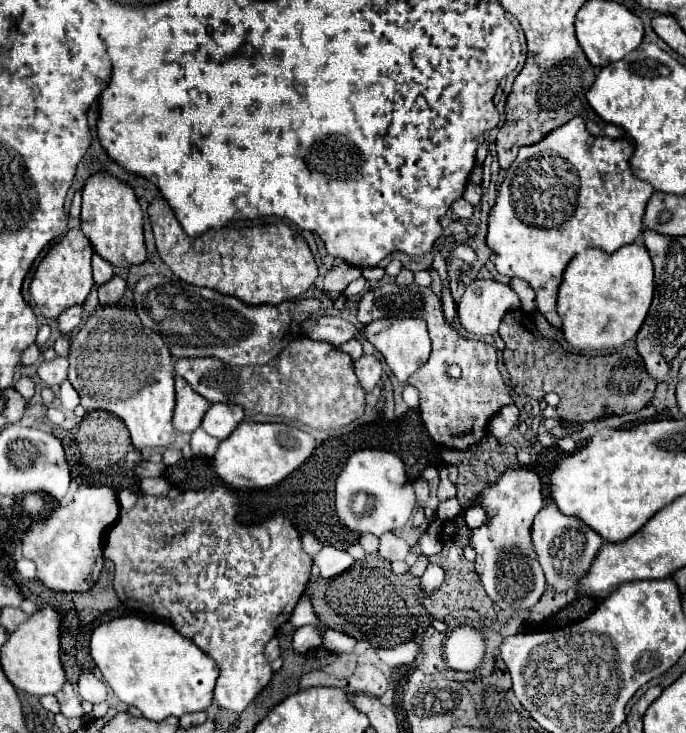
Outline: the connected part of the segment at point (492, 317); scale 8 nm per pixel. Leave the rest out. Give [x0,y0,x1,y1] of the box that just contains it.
[458,279,520,337]

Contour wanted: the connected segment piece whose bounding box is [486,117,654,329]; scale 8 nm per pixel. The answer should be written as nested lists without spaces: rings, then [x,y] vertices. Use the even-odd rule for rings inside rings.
[[[574,117],[560,129],[548,133],[536,145],[520,147],[518,157],[506,171],[496,203],[488,215],[486,245],[496,253],[496,271],[506,277],[520,277],[536,291],[538,311],[550,325],[560,329],[560,317],[556,313],[556,295],[562,279],[562,271],[568,261],[586,247],[600,247],[606,253],[614,253],[622,245],[634,243],[642,233],[642,217],[646,203],[652,195],[652,185],[638,181],[630,171],[630,157],[634,147],[626,139],[594,137],[586,131],[584,121]]]

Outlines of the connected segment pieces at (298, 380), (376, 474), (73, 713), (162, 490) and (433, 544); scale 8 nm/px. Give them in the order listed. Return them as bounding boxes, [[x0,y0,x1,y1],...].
[[174,337,364,429],[336,449,416,537],[56,683,84,717],[140,477,170,497],[418,533,442,557]]

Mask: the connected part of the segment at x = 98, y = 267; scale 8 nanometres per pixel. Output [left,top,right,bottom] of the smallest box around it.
[92,251,114,285]

